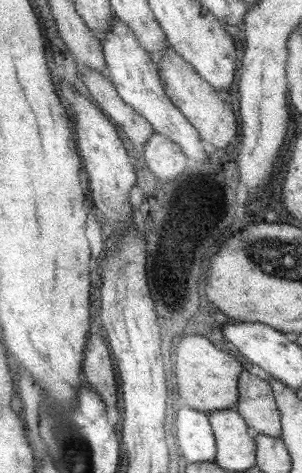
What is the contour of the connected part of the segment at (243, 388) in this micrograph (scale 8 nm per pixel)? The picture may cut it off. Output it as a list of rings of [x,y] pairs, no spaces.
[[[246,368],[239,373],[238,388],[239,401],[235,409],[243,416],[251,431],[254,434],[260,433],[271,437],[281,437],[281,414],[279,413],[270,382],[251,374],[249,369]]]

